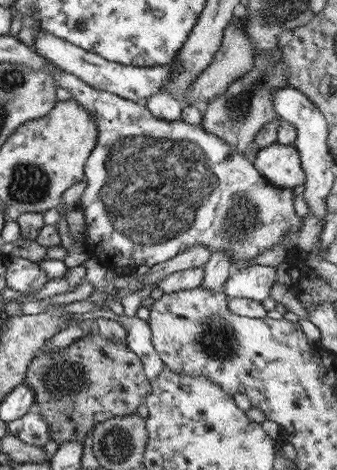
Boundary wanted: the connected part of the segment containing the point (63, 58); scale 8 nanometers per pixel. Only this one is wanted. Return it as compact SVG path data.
M42 30L35 32L35 43L31 45L31 49L35 50L43 58L47 58L49 62L55 64L58 68L65 70L65 72L75 74L77 78L81 78L87 85L97 90L111 92L134 102L142 102L150 95L161 92L161 87L173 75L171 64L153 67L121 65L107 61L93 53L83 51L83 49Z

